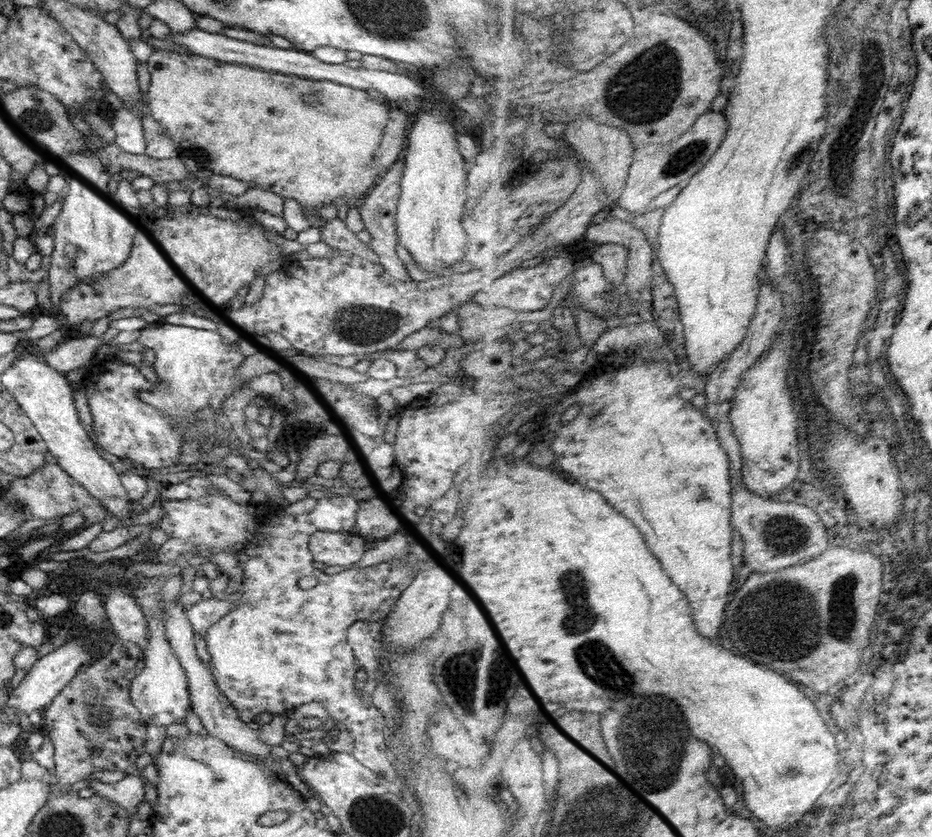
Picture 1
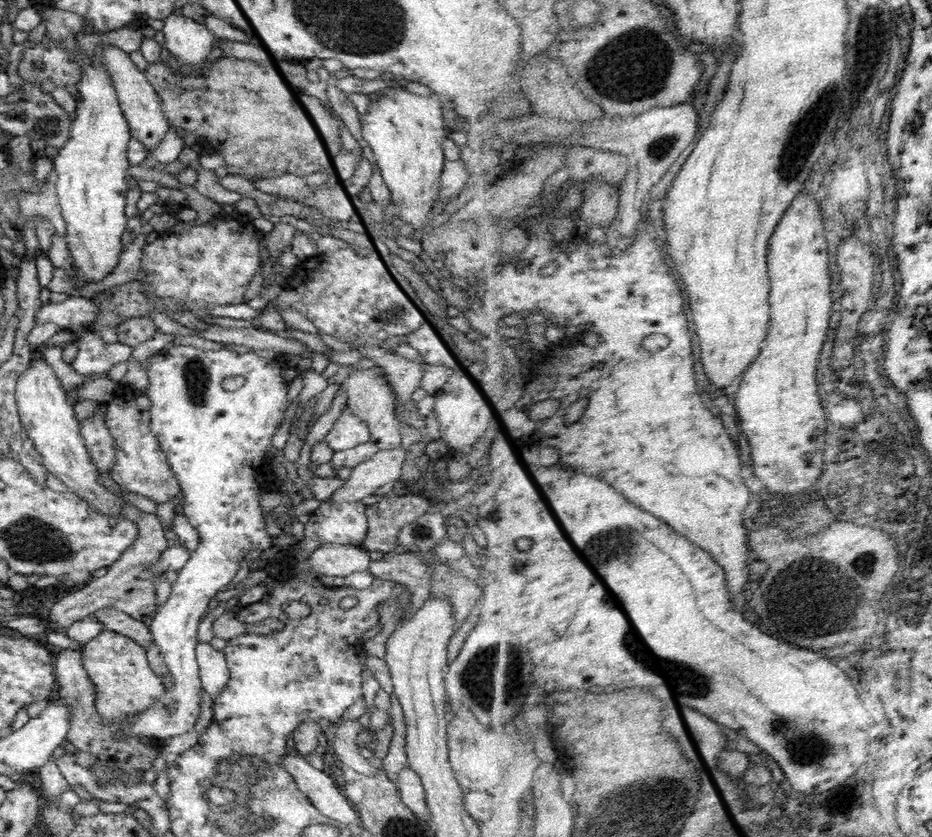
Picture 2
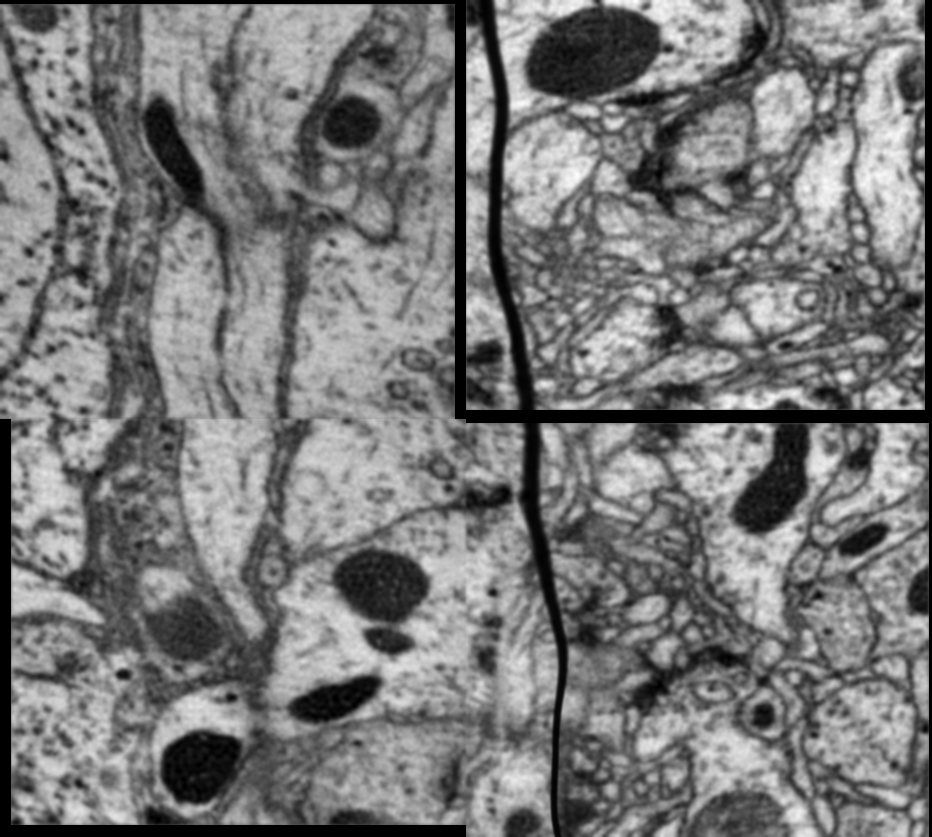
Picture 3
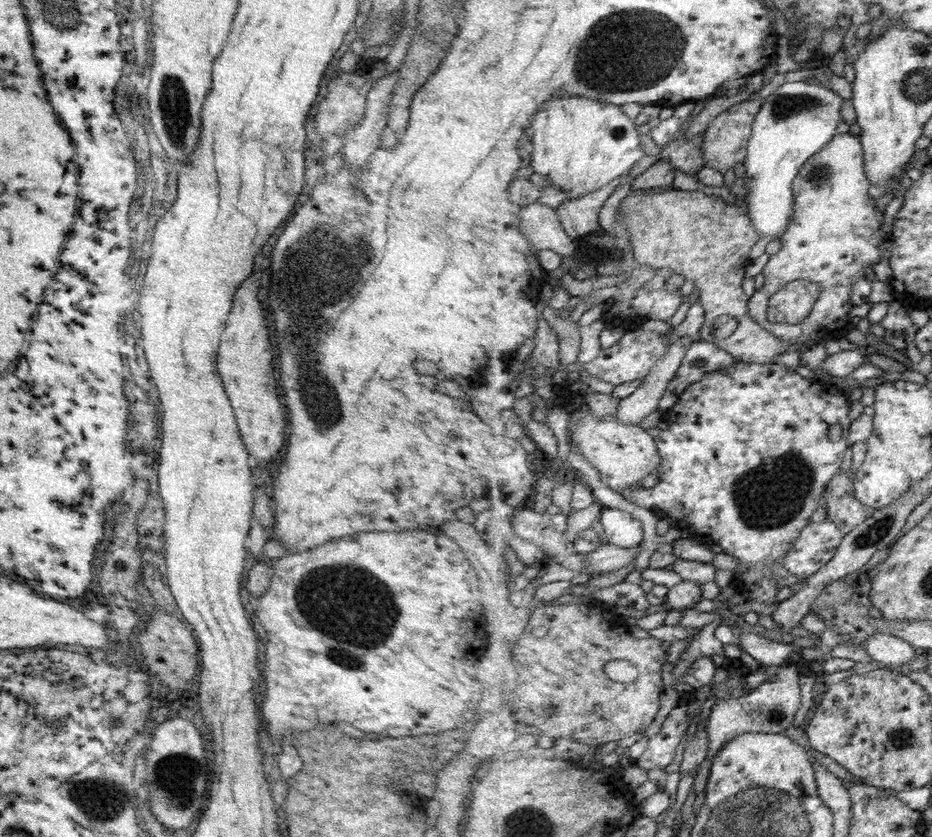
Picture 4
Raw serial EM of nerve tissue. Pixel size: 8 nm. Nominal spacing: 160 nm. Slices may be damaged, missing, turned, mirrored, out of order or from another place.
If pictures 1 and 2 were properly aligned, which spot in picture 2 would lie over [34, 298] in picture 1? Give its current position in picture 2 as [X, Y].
[38, 328]

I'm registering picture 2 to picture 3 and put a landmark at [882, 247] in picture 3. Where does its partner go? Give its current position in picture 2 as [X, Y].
[101, 207]

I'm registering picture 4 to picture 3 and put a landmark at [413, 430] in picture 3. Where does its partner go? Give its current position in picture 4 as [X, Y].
[387, 439]

